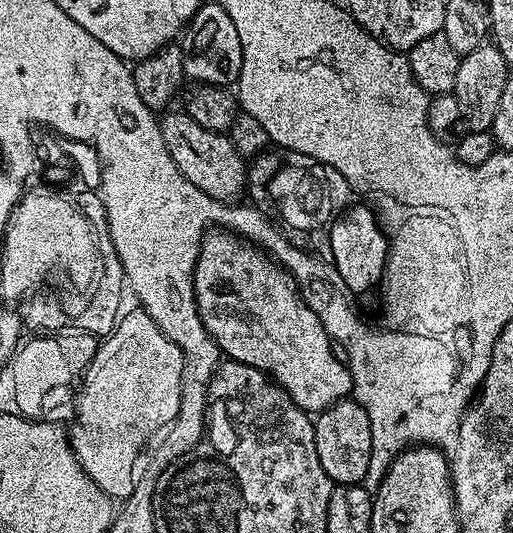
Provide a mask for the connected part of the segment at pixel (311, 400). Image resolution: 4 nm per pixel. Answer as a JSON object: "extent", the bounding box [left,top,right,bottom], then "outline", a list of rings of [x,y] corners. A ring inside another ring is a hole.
{"extent":[194,230,356,414],"outline":[[[230,230],[207,231],[206,235],[202,238],[202,248],[198,251],[198,261],[194,267],[194,293],[196,294],[196,306],[198,307],[200,318],[208,330],[208,334],[216,342],[219,353],[221,353],[223,357],[235,360],[236,362],[244,362],[244,366],[252,366],[256,370],[263,372],[264,375],[270,377],[274,383],[279,384],[279,386],[290,395],[292,402],[297,408],[302,408],[308,414],[317,414],[323,412],[326,408],[330,408],[336,402],[347,399],[347,397],[355,391],[356,381],[354,379],[354,373],[343,363],[340,356],[340,361],[338,361],[338,356],[334,353],[335,345],[324,330],[320,318],[316,318],[316,314],[313,310],[302,301],[300,285],[294,281],[294,277],[291,276],[269,252],[263,252],[259,245]]]}

